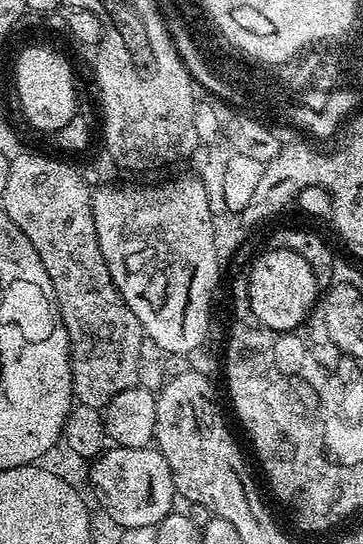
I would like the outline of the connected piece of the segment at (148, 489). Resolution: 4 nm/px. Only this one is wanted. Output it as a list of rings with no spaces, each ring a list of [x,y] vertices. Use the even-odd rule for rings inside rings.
[[[114,446],[93,459],[89,467],[89,485],[94,485],[94,494],[106,509],[115,527],[157,527],[175,509],[176,493],[173,474],[167,460],[157,448],[124,448]]]

